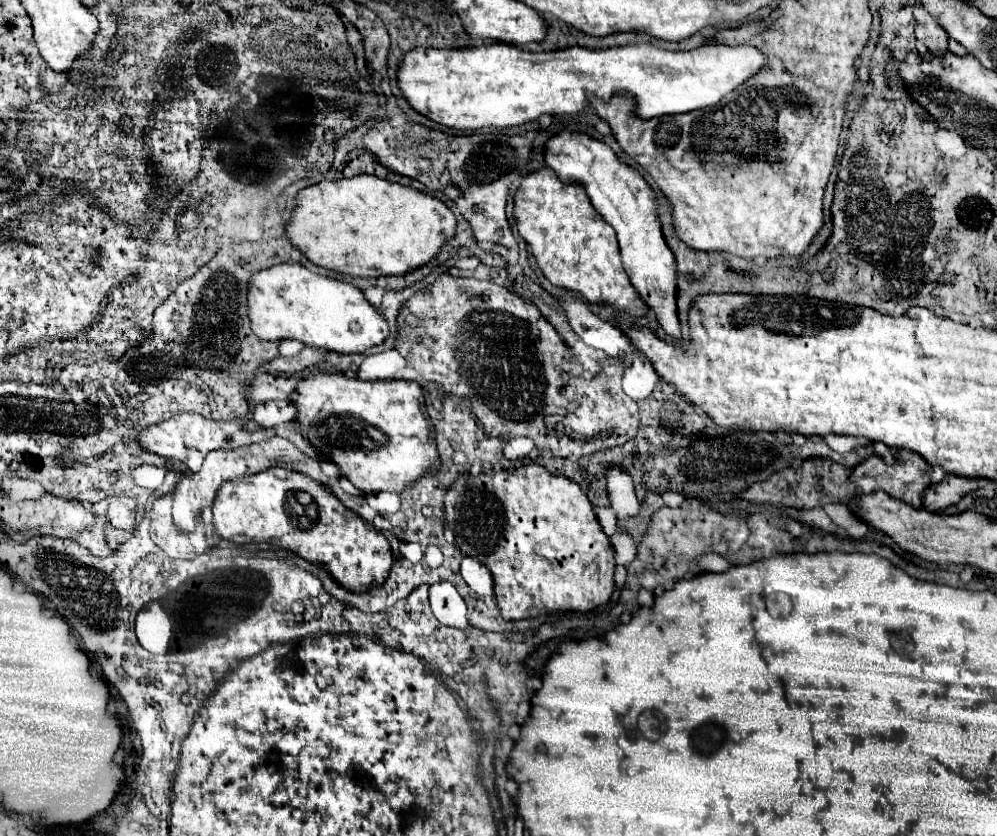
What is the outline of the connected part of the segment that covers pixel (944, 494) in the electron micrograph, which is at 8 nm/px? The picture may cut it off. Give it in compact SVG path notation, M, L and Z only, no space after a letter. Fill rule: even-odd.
M946 475L940 483L932 483L924 491L924 507L928 507L930 511L944 511L946 507L954 505L964 495L974 493L976 489L978 489L976 479Z

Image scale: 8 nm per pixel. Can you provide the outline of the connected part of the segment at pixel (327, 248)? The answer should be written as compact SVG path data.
M374 175L320 181L296 195L286 237L314 265L352 275L404 275L428 263L446 239L454 237L456 219L438 199Z

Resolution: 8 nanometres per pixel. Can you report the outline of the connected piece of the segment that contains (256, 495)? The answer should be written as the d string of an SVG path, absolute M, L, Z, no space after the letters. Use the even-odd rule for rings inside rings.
M272 467L224 483L216 493L212 513L214 529L222 539L246 543L250 531L250 543L274 541L280 549L292 551L294 555L328 569L332 577L352 593L380 587L388 579L394 563L390 543L378 529L346 509L332 493L324 491L308 475L282 467ZM246 515L250 515L250 525L246 523Z

